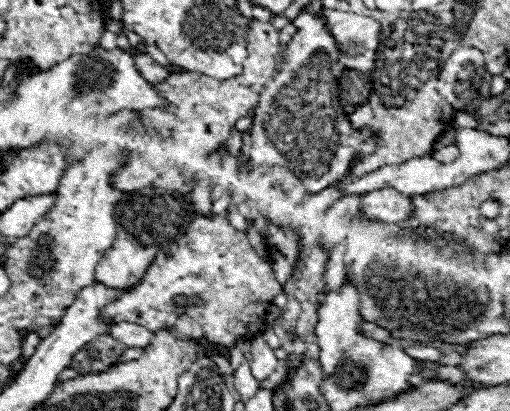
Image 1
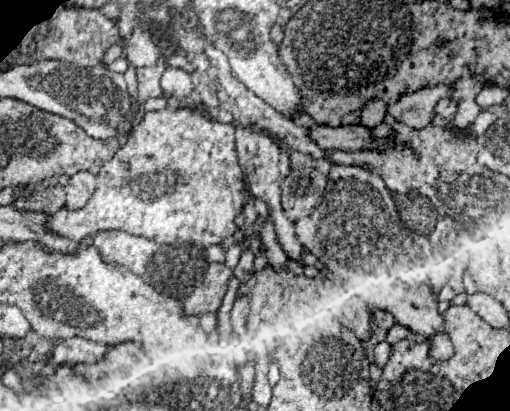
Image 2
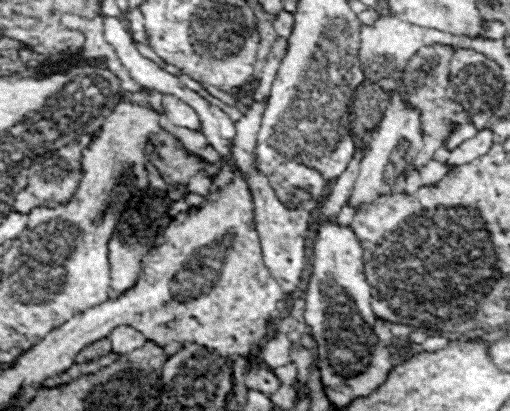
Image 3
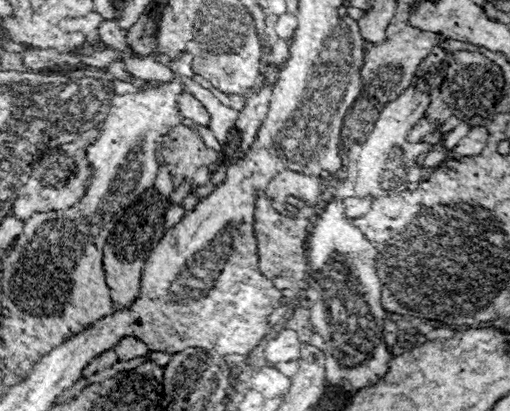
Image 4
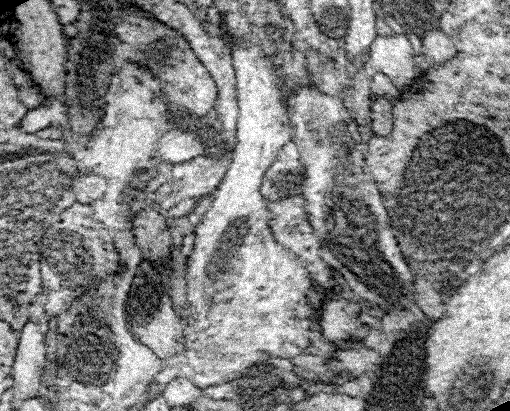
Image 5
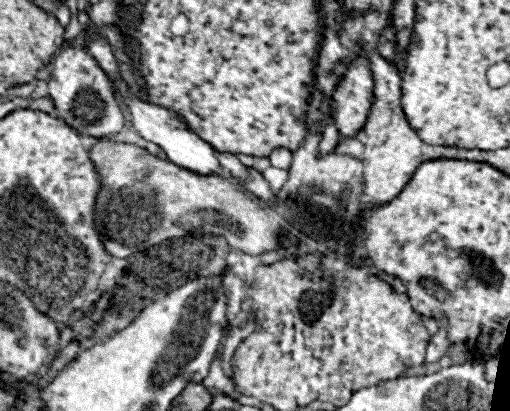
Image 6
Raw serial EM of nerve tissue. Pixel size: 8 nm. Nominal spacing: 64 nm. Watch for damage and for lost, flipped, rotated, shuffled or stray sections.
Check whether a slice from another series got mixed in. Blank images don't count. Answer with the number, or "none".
6

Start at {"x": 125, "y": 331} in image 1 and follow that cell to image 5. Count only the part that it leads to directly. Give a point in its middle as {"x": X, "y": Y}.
{"x": 181, "y": 392}

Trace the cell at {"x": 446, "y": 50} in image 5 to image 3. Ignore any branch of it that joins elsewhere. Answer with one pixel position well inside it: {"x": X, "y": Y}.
{"x": 481, "y": 145}

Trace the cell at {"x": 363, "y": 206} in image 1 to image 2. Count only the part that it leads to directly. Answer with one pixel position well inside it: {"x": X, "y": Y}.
{"x": 373, "y": 112}

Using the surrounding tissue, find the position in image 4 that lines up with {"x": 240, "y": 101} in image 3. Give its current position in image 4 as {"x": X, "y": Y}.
{"x": 241, "y": 101}

